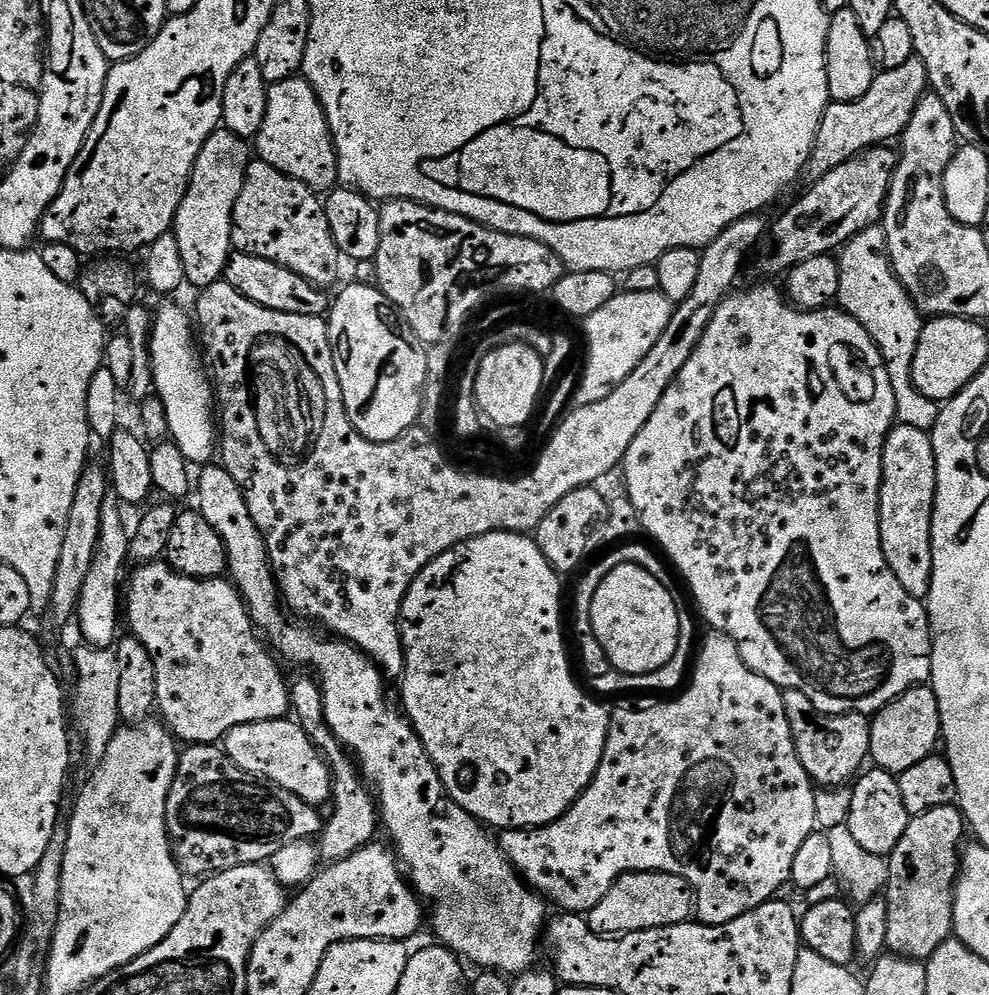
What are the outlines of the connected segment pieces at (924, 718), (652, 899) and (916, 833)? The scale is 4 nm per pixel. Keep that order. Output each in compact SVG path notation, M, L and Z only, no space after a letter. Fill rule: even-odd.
M921 686L904 692L897 700L890 702L882 711L871 717L872 733L870 734L870 760L875 767L884 771L899 774L910 770L922 762L922 758L933 755L942 740L942 717L938 710L938 698L932 693L931 687Z
M627 872L612 881L612 888L587 913L588 925L602 936L615 936L626 932L645 932L671 924L683 924L694 916L694 893L688 884L674 874L665 872Z
M951 804L909 819L906 834L902 834L898 846L894 846L892 855L887 857L889 930L886 942L889 953L926 962L934 950L953 935L952 919L964 832L966 836L964 814Z

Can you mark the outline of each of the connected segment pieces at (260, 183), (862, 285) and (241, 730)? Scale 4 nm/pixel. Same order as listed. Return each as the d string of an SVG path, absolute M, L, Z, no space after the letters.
M259 158L253 159L249 164L242 194L238 194L238 202L234 206L232 246L237 252L257 256L276 263L279 267L288 268L312 285L327 286L326 284L334 283L340 276L342 257L334 242L334 234L330 234L330 222L326 222L321 197L302 182L274 170L274 166Z
M883 227L867 228L861 235L855 236L844 245L838 259L839 307L850 315L858 317L860 325L868 331L870 338L878 346L894 386L899 423L931 433L938 422L941 405L926 398L926 394L919 392L912 381L914 354L918 350L918 338L922 334L926 320L917 301L913 300L912 293L896 277L896 271L892 268L892 259L888 257L888 243Z
M295 719L254 721L234 726L223 736L222 747L239 768L253 772L269 784L282 786L282 790L290 790L290 794L302 798L302 802L321 806L331 801L332 771L328 769L328 761Z

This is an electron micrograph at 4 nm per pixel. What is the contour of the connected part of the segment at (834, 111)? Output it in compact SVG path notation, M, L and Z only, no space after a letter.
M913 58L902 62L902 66L897 68L883 69L876 79L872 81L870 90L866 90L866 94L862 94L862 98L858 98L854 102L842 102L841 104L829 103L825 107L824 117L816 135L814 150L812 155L808 157L806 165L807 175L812 175L811 179L813 181L820 180L826 174L830 174L830 170L834 170L834 166L842 166L842 162L854 158L859 152L863 152L864 149L887 145L892 142L888 140L894 139L895 136L896 139L903 137L914 110L920 105L929 88L926 66L919 58Z

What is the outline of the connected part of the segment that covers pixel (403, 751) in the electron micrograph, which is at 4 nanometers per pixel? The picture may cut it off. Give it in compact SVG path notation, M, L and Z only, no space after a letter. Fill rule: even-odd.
M205 465L198 478L198 511L217 530L223 539L228 554L228 574L234 586L246 602L248 613L255 627L268 634L269 645L290 662L304 668L312 668L318 677L321 692L324 695L324 721L337 741L354 757L361 773L366 777L375 799L378 801L378 816L382 828L388 831L387 839L394 849L399 863L406 869L409 883L416 889L417 895L430 904L430 924L448 947L463 959L467 958L480 965L481 969L498 971L508 976L517 976L530 970L537 962L538 940L542 938L548 918L545 897L531 889L519 873L504 856L499 845L486 836L485 827L462 807L445 803L444 784L437 768L430 759L424 743L412 728L407 715L392 709L388 696L384 693L386 677L376 664L364 652L345 640L324 634L318 636L307 623L293 624L283 610L279 588L272 575L268 562L268 552L261 532L250 517L244 492L234 478L230 477L223 465Z

